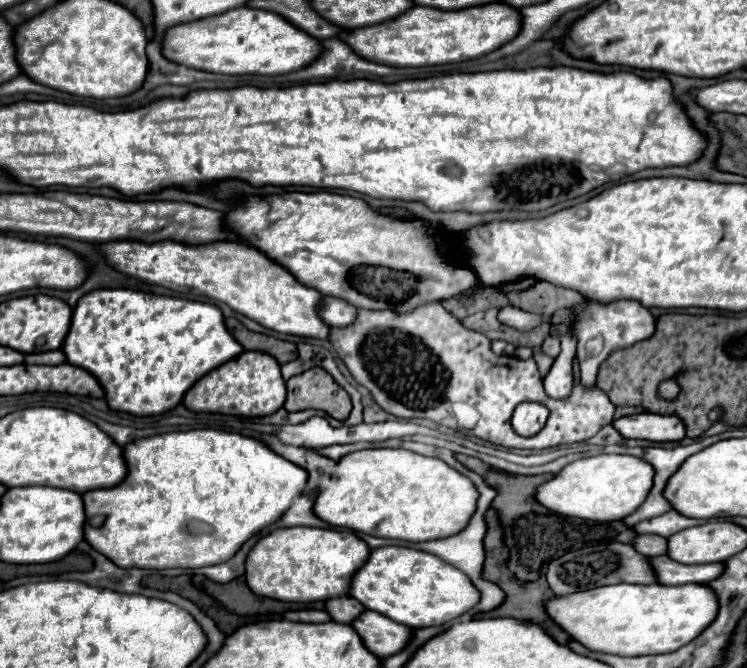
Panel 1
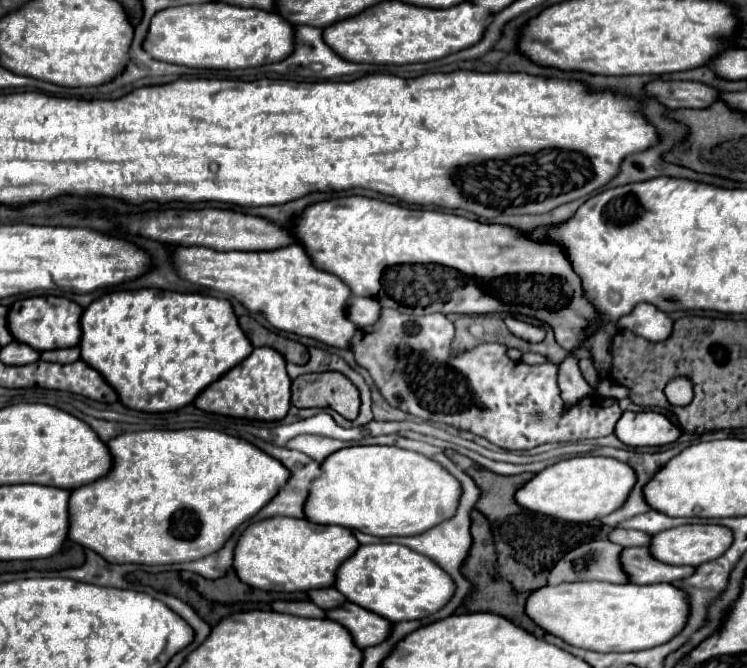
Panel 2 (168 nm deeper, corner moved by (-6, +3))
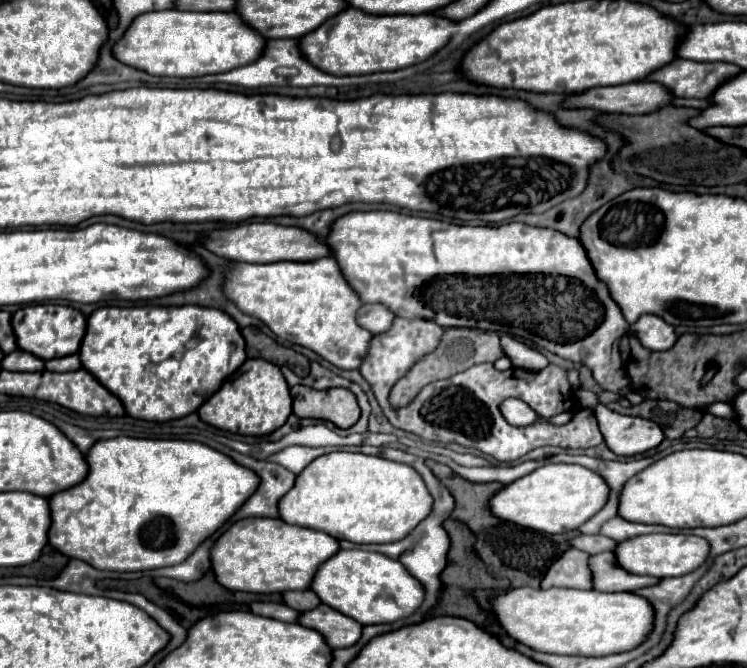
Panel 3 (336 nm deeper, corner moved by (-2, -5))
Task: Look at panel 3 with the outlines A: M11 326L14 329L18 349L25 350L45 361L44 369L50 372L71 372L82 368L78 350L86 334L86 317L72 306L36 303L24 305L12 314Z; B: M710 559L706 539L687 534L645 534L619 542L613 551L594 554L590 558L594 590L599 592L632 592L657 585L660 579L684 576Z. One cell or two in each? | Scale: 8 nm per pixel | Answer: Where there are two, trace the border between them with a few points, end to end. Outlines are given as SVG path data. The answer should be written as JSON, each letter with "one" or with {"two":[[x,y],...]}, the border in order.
{"A":{"two":[[77,353],[72,352],[69,355],[52,357],[45,361]]},"B":{"two":[[614,551],[617,562],[629,571],[660,578]]}}

